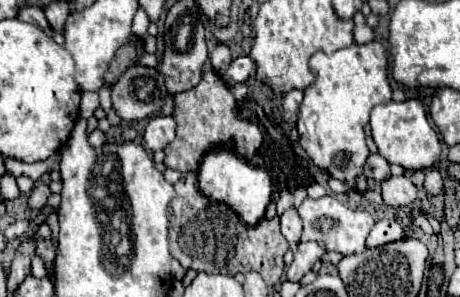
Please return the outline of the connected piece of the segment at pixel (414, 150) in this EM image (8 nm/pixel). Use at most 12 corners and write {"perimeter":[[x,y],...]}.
{"perimeter":[[419,100],[371,110],[379,154],[405,170],[433,166],[441,152]]}

